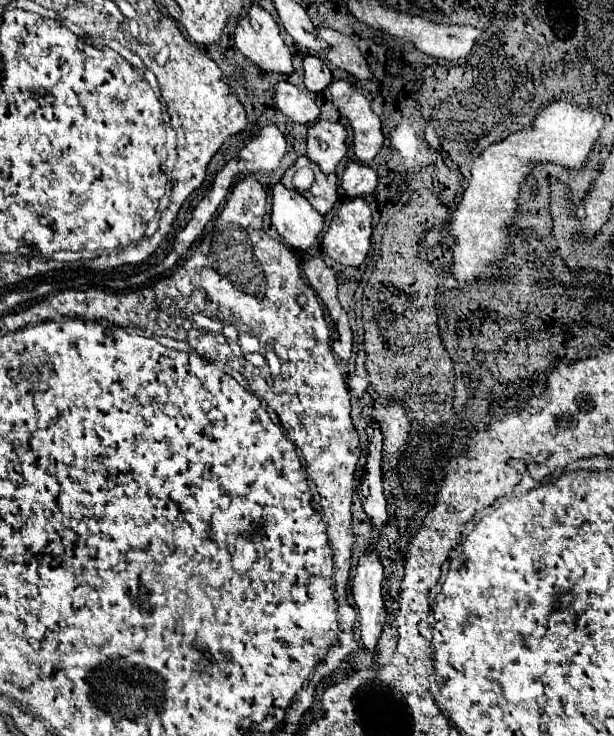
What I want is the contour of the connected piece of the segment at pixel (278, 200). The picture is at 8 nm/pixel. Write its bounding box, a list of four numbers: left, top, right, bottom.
[271,182,323,250]

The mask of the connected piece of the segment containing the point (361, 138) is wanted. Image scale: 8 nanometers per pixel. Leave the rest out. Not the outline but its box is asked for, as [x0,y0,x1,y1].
[329,80,383,164]

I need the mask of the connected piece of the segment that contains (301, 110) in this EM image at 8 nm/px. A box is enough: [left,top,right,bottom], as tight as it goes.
[275,82,321,124]

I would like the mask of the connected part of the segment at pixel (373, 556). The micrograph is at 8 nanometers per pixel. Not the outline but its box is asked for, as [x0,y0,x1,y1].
[351,546,385,650]

